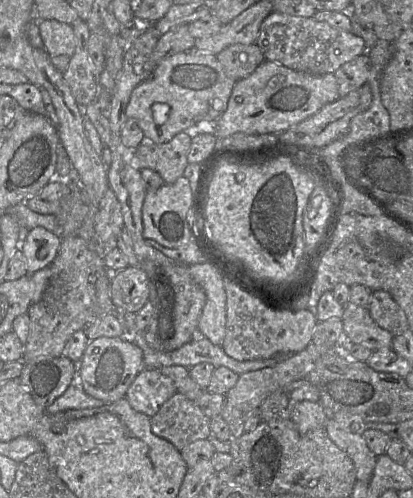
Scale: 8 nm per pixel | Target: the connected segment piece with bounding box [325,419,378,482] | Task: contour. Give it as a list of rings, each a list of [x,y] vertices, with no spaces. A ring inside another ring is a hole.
[[[334,419],[327,420],[325,429],[329,438],[352,460],[356,479],[370,482],[378,456],[369,449],[364,436],[339,428]]]

